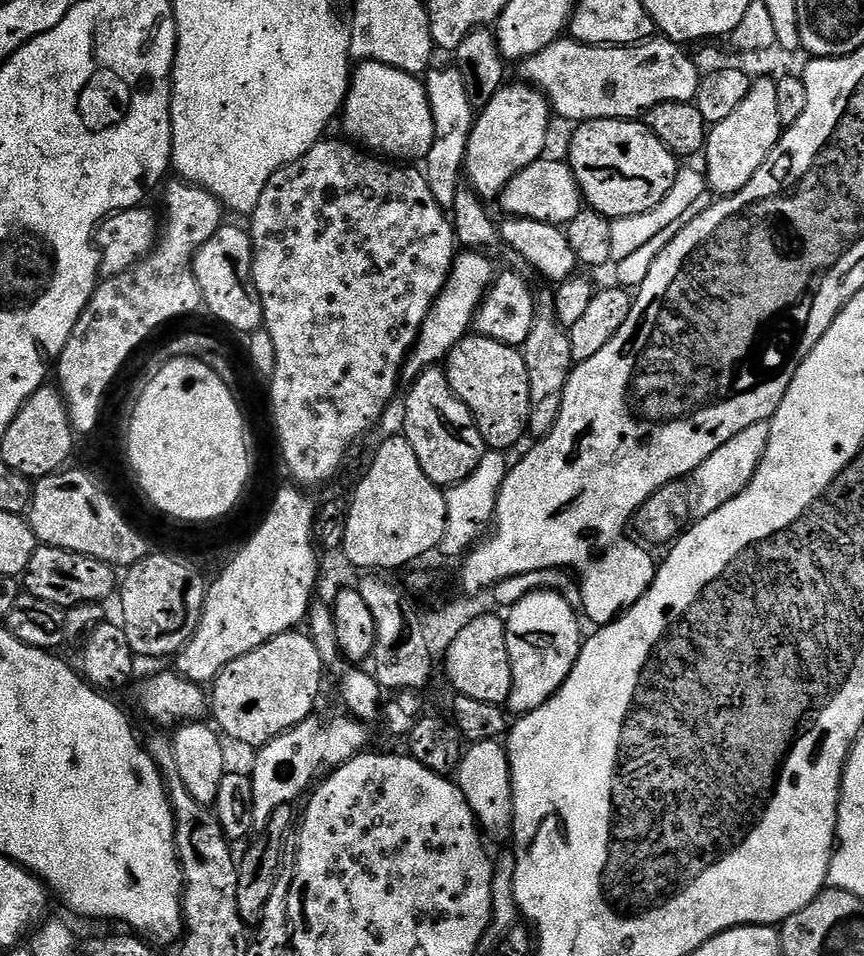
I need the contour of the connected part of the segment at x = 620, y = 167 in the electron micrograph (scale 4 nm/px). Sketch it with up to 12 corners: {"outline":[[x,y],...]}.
{"outline":[[640,120],[575,125],[566,162],[609,220],[646,214],[678,157]]}

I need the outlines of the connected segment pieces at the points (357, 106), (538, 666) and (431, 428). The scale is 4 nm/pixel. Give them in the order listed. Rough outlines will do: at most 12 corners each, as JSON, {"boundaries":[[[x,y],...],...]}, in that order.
{"boundaries":[[[373,60],[351,73],[345,133],[389,161],[434,146],[423,83]],[[526,594],[506,612],[508,704],[546,703],[580,657],[564,595]],[[443,367],[411,381],[402,434],[441,490],[486,451]]]}

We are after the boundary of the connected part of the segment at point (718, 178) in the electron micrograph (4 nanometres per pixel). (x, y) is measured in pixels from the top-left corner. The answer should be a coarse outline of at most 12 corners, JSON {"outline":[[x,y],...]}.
{"outline":[[773,77],[711,125],[706,184],[733,196],[780,141]]}

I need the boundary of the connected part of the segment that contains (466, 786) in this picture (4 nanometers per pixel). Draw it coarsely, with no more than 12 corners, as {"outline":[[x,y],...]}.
{"outline":[[500,740],[471,745],[455,779],[481,829],[507,837],[512,771]]}

